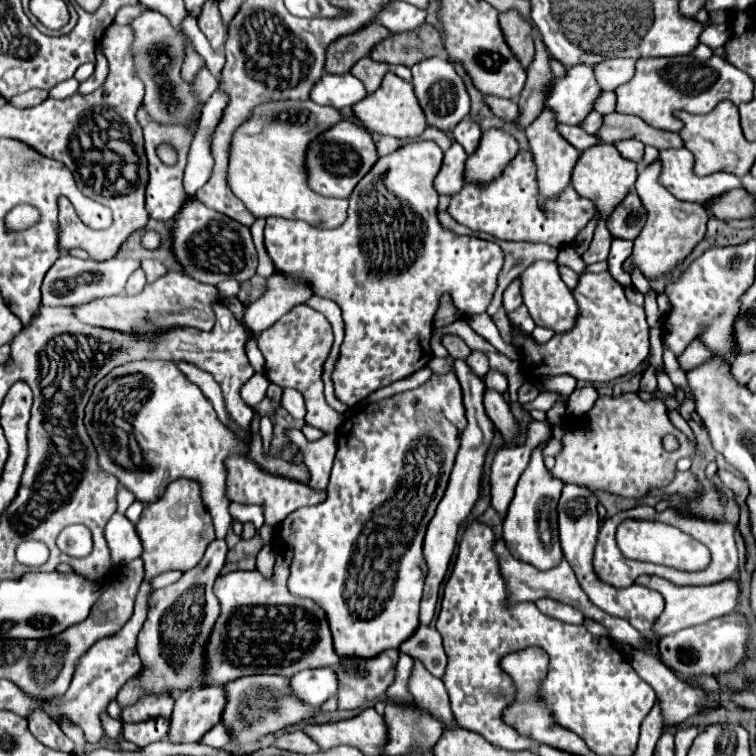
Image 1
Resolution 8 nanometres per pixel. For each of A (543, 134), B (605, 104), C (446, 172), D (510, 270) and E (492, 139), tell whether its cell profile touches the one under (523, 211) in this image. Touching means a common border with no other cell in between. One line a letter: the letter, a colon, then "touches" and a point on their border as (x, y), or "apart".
A: touches (538, 181)
B: apart
C: touches (459, 190)
D: touches (517, 241)
E: touches (497, 176)

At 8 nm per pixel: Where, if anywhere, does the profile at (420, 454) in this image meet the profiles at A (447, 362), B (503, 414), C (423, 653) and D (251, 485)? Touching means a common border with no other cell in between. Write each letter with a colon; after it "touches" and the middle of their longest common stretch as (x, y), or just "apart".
A: touches (442, 374)
B: apart
C: touches (409, 636)
D: touches (300, 507)

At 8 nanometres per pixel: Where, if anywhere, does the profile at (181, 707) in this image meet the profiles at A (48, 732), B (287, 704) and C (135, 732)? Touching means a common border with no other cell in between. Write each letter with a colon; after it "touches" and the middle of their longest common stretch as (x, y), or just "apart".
A: apart
B: touches (225, 703)
C: touches (168, 728)

